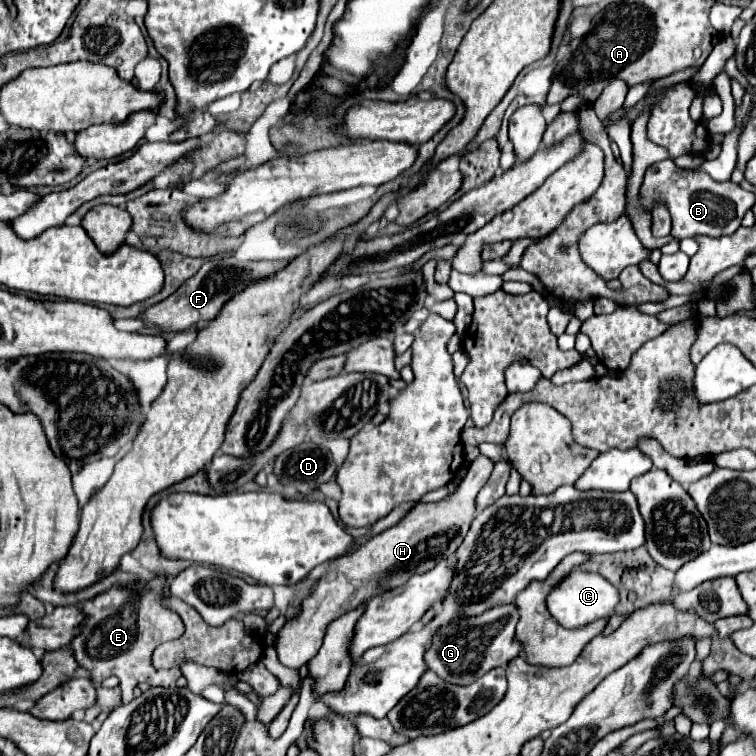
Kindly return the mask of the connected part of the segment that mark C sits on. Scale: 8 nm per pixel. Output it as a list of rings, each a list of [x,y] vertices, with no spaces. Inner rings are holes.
[[[574,570],[560,582],[560,586],[556,586],[556,590],[552,590],[546,602],[548,602],[550,614],[564,628],[582,628],[584,624],[610,618],[618,606],[618,598],[620,598],[618,590],[612,584],[608,584],[608,580],[604,580],[600,574]]]

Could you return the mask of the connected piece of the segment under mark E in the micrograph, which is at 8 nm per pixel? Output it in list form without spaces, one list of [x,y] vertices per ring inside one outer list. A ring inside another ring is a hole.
[[[164,578],[142,582],[134,588],[112,588],[88,602],[84,602],[84,620],[78,626],[78,634],[72,638],[70,648],[76,662],[90,674],[94,684],[100,684],[108,676],[120,680],[122,702],[132,700],[132,690],[146,682],[150,686],[170,686],[180,676],[180,670],[158,670],[152,664],[152,652],[158,644],[180,638],[184,624],[180,616],[160,604],[164,592]]]

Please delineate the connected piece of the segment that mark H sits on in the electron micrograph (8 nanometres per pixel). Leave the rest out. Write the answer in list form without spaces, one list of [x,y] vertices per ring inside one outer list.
[[[480,454],[470,464],[460,488],[452,496],[440,502],[414,506],[396,526],[370,538],[354,552],[340,556],[318,580],[314,592],[302,602],[302,614],[294,620],[288,620],[286,626],[280,630],[276,644],[278,660],[288,668],[298,670],[302,664],[306,664],[310,658],[316,656],[326,626],[332,620],[336,620],[348,610],[354,610],[360,602],[370,600],[380,592],[406,584],[410,576],[434,568],[442,558],[454,556],[454,552],[458,550],[470,528],[470,522],[476,516],[474,498],[480,492],[480,488],[488,482],[492,468],[494,468],[494,460]]]

